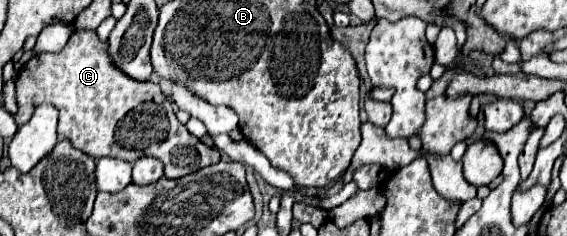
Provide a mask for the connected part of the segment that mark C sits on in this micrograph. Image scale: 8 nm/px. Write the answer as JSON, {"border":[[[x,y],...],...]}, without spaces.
{"border":[[[76,30],[68,44],[58,54],[36,54],[22,68],[20,78],[16,80],[18,112],[16,122],[24,124],[32,116],[34,108],[42,102],[52,102],[60,112],[60,138],[68,138],[72,146],[90,154],[92,158],[112,156],[120,160],[134,162],[142,156],[154,156],[164,162],[168,178],[182,178],[204,166],[220,162],[220,152],[212,146],[202,144],[194,138],[184,124],[178,122],[172,104],[154,82],[136,82],[112,66],[108,56],[108,42],[100,42],[94,30]]]}

